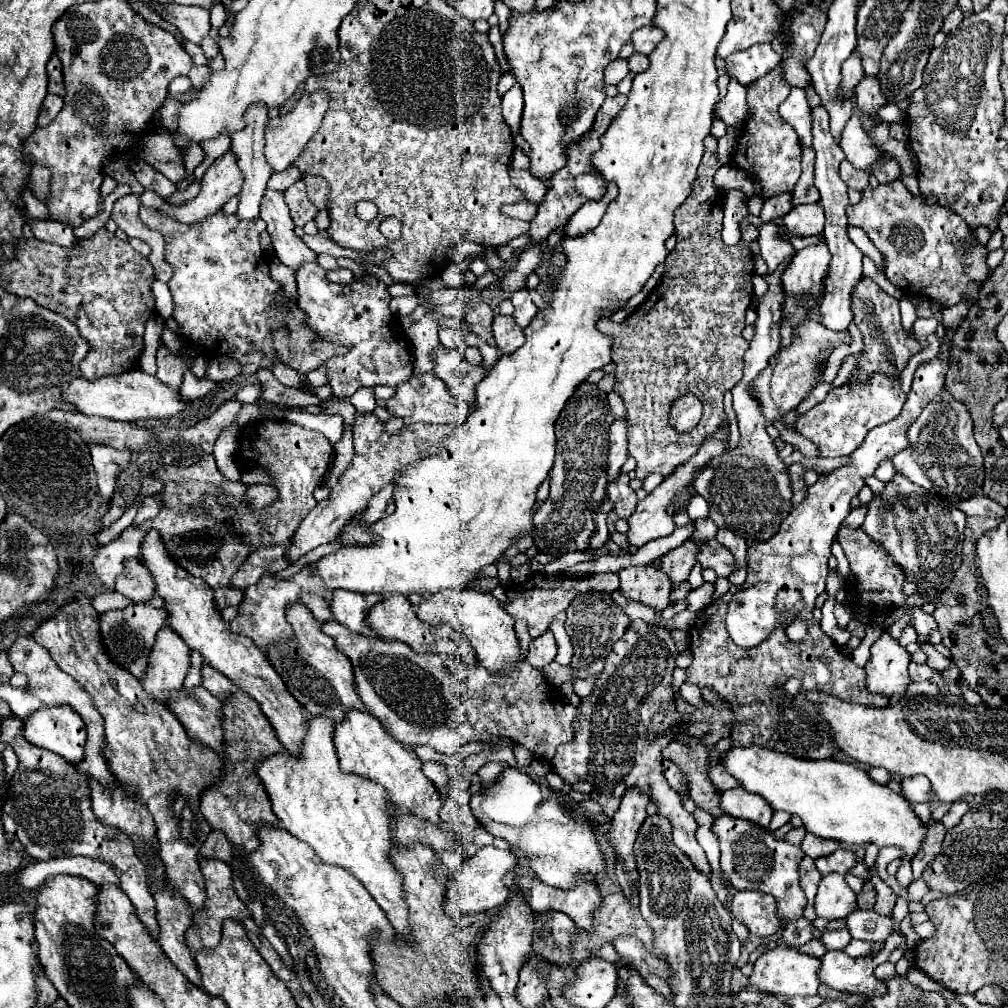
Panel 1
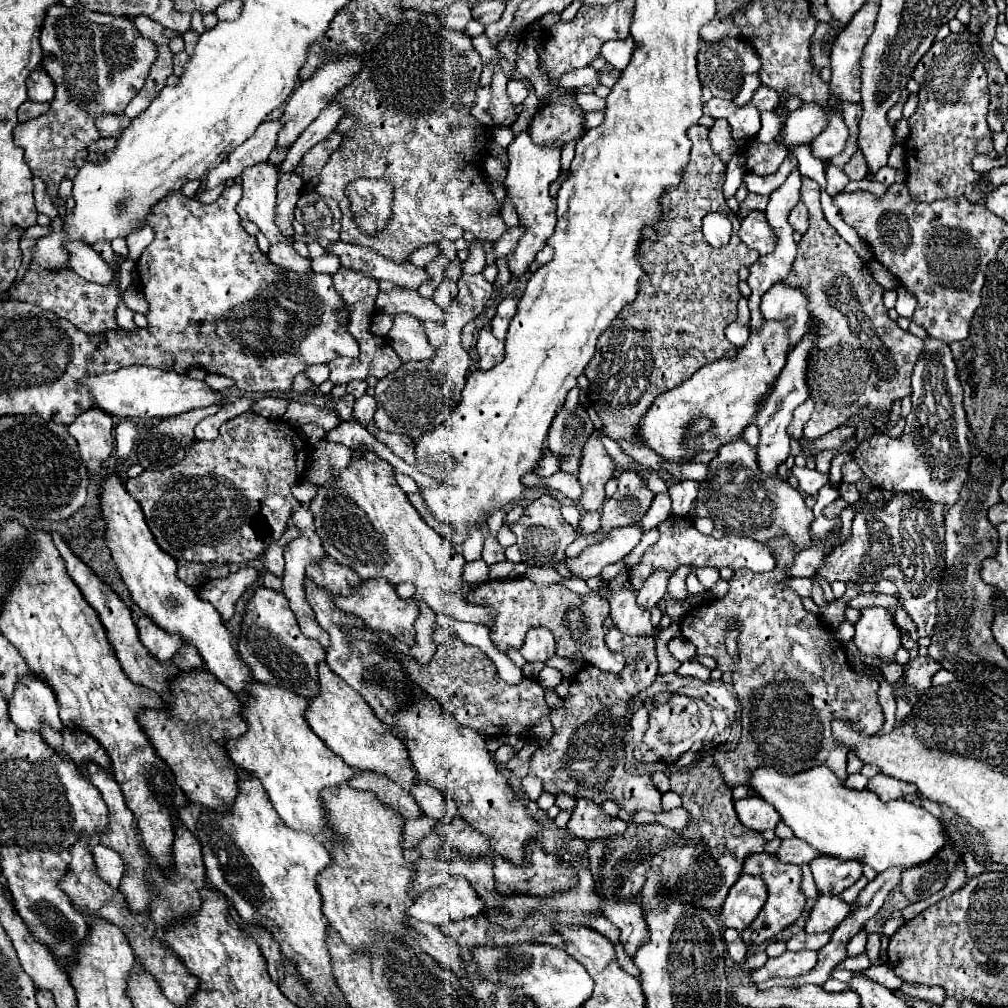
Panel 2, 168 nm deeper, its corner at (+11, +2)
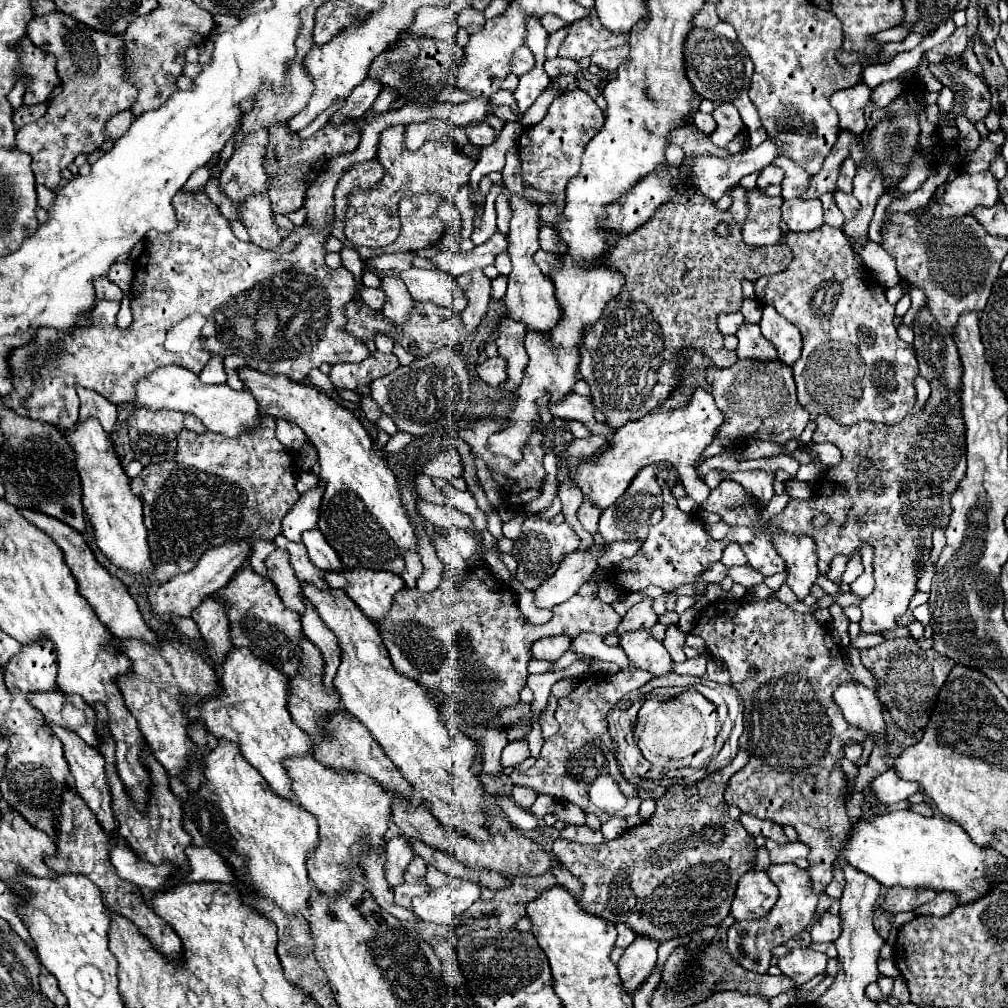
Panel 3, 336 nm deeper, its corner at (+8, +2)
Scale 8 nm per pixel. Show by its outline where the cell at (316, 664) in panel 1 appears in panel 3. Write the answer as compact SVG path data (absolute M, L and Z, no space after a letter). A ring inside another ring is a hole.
M244 567L236 573L230 585L216 591L216 595L224 597L232 605L228 619L232 621L230 637L234 647L248 647L256 657L262 657L266 663L280 669L288 679L292 679L298 673L302 657L300 641L304 635L300 627L300 615L282 605L272 581L260 577L256 571L252 571L252 567Z

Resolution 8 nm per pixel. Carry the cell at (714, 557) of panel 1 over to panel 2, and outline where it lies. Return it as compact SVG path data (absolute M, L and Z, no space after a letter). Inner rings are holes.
M688 516L670 517L663 521L659 527L659 541L653 543L641 557L641 561L637 565L631 567L629 571L629 581L633 585L633 589L641 589L641 585L649 579L649 575L657 569L663 571L677 571L681 565L689 565L689 567L711 567L711 565L719 565L721 567L731 567L735 571L739 569L751 569L755 573L763 573L763 571L771 571L775 567L775 557L771 553L771 549L767 545L763 545L761 541L753 541L751 537L737 537L737 535L725 535L723 539L715 539L711 535L703 535L695 529L694 523Z

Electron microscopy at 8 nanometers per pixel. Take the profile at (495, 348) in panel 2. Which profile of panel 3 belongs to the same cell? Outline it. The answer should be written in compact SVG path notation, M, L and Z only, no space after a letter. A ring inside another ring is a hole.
M500 355L498 357L490 357L490 359L486 359L484 363L480 363L476 367L476 373L480 375L482 381L486 381L492 387L502 385L506 381L506 361Z

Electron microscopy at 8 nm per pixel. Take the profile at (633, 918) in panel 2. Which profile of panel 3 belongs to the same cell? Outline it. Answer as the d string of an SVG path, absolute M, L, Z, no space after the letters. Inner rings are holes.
M636 935L636 939L624 949L622 959L618 961L618 971L624 987L630 989L630 993L638 989L652 971L656 963L656 949L658 941L646 935Z

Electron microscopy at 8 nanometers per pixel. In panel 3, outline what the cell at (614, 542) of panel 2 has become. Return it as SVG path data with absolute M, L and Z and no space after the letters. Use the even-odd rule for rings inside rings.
M592 543L584 551L576 549L568 553L562 559L556 573L536 589L536 599L534 599L536 607L552 609L554 605L564 603L572 595L576 595L580 585L584 585L594 575L594 571L598 569L598 559L604 553L606 545L596 545L596 543Z

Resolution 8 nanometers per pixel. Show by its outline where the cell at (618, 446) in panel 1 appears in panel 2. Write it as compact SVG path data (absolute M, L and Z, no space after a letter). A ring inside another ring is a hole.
M589 437L583 449L583 457L577 473L579 485L583 489L583 495L579 501L583 513L601 509L605 501L603 487L613 477L613 473L615 473L613 459L607 455L603 443L597 437Z

